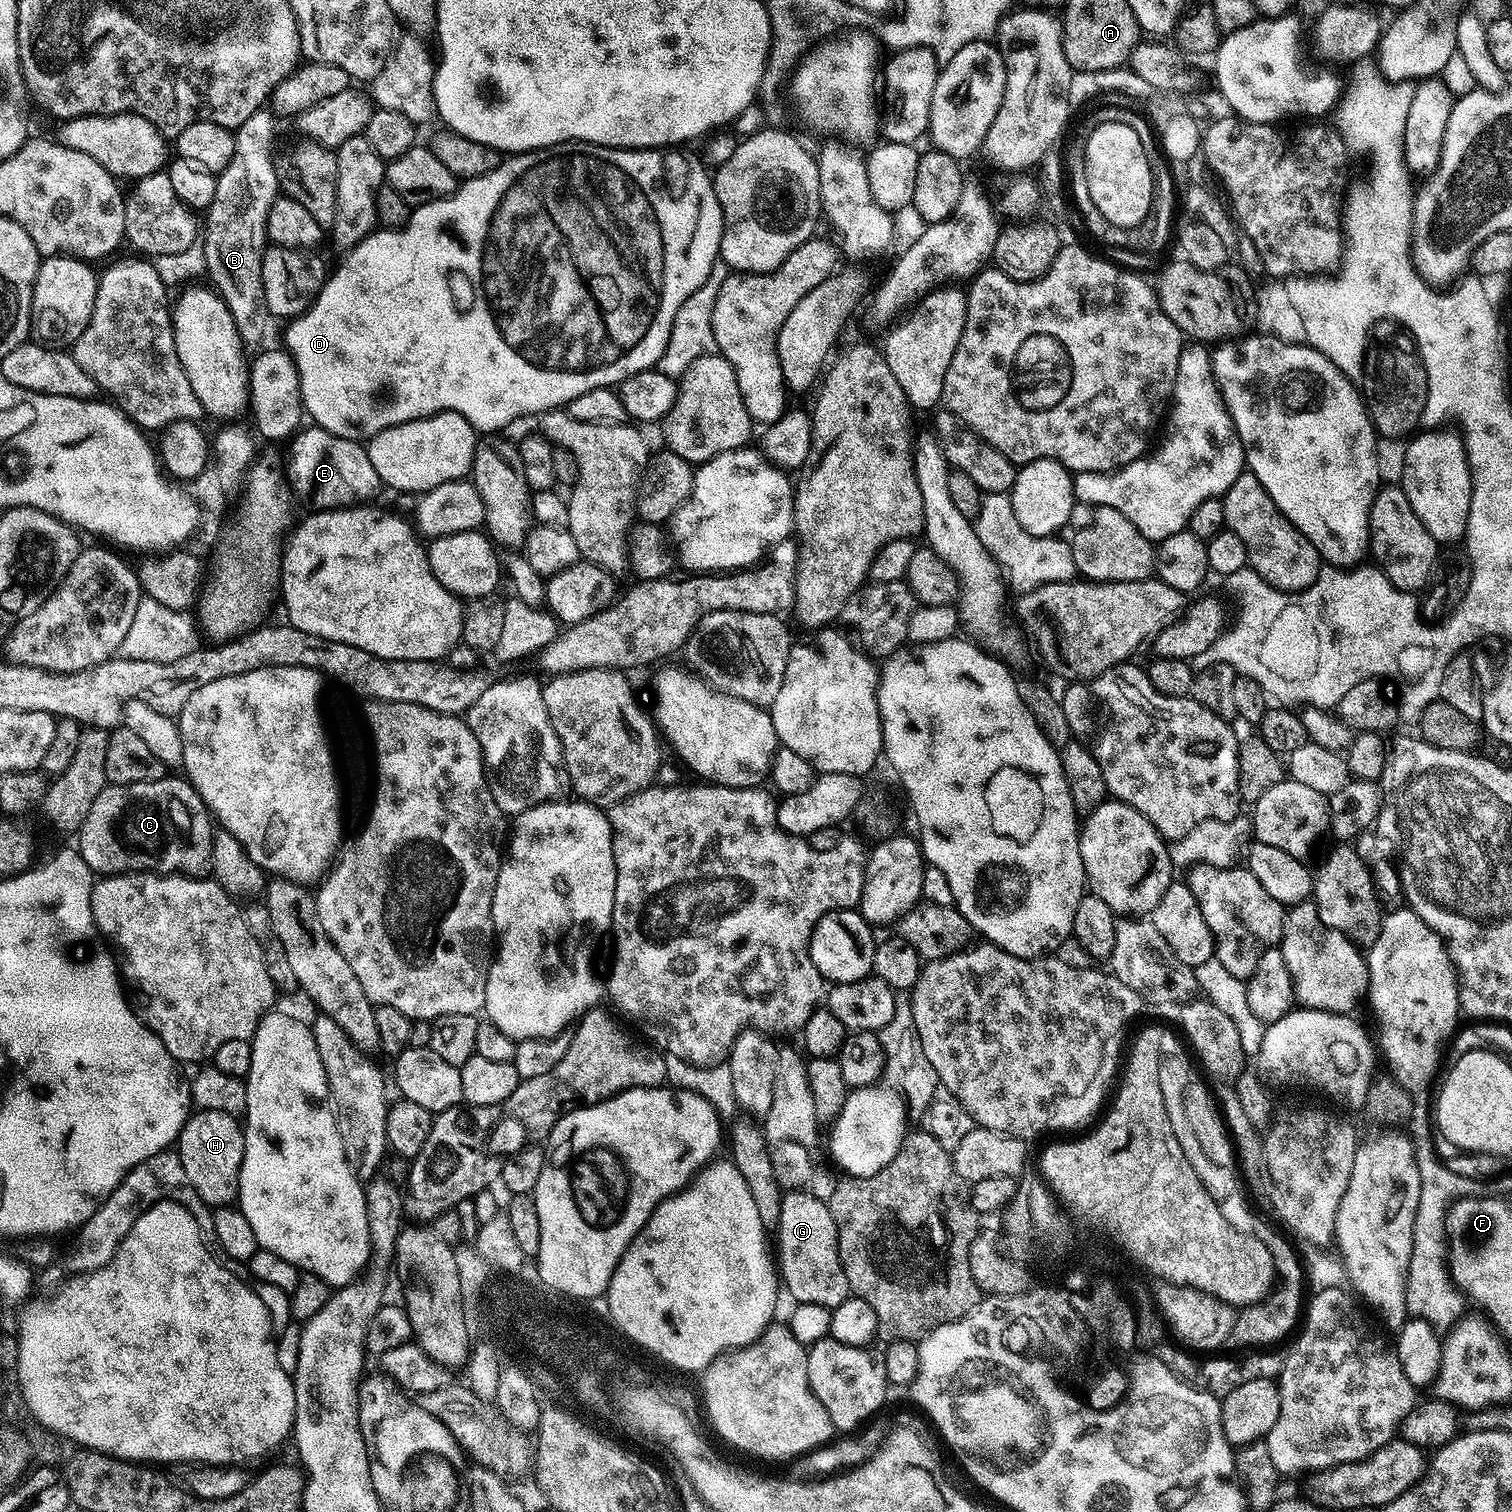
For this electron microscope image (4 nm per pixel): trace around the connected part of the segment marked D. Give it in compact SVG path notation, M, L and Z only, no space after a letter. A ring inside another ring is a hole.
M573 142L570 144L555 144L549 148L536 148L532 152L512 154L501 159L499 166L490 170L490 174L482 174L473 180L463 181L457 187L453 196L413 207L404 227L373 230L365 240L358 242L353 248L347 249L343 253L344 261L333 272L331 269L330 275L325 279L316 299L303 312L287 321L288 329L284 332L282 344L292 356L294 366L298 370L300 393L302 394L307 419L315 427L326 430L338 438L363 441L365 438L377 436L384 428L398 426L402 422L420 420L423 416L433 416L435 412L457 412L462 414L462 418L470 421L477 433L496 434L504 430L504 427L511 420L516 420L519 416L528 416L531 412L539 414L563 409L571 400L578 398L578 394L586 394L586 390L612 388L634 374L655 369L666 350L666 342L670 338L670 330L674 322L674 314L678 314L678 306L682 306L682 302L686 302L686 298L690 298L690 294L694 294L694 290L698 290L698 286L702 286L702 282L706 282L710 270L718 262L720 239L724 229L724 215L718 206L718 198L712 185L713 177L710 172L707 172L709 169L707 167L704 167L705 169L684 168L684 156L680 152L683 151L661 150L659 148L597 148L594 144Z

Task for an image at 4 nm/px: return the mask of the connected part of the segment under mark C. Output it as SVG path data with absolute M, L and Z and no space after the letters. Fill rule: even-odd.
M169 774L154 782L109 784L104 788L102 794L94 798L90 814L86 814L80 823L78 851L92 873L101 877L118 876L122 872L159 872L199 877L210 868L213 833L214 817L205 806L204 799L187 779L179 780L176 774Z

